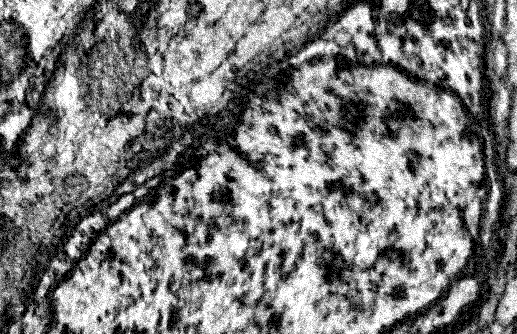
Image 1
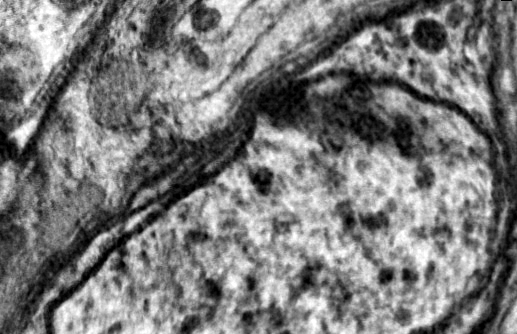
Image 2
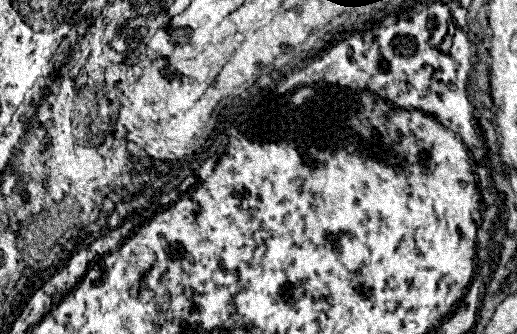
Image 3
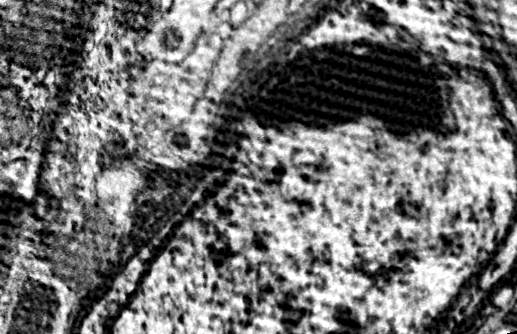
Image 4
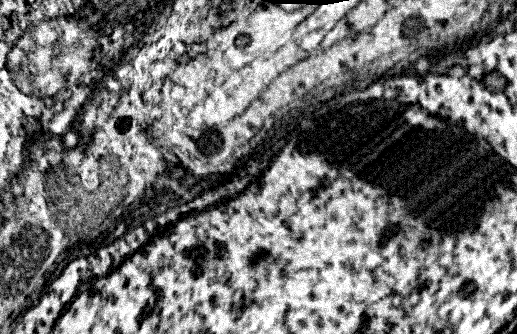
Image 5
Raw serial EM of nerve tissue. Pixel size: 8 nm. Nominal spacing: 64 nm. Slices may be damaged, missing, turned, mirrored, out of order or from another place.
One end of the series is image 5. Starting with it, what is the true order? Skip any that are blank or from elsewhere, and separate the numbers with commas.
5, 4, 3, 2, 1

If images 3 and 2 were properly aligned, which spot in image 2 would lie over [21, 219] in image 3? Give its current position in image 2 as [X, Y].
[43, 198]

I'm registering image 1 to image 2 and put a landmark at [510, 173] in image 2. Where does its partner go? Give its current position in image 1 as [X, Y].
[501, 157]

